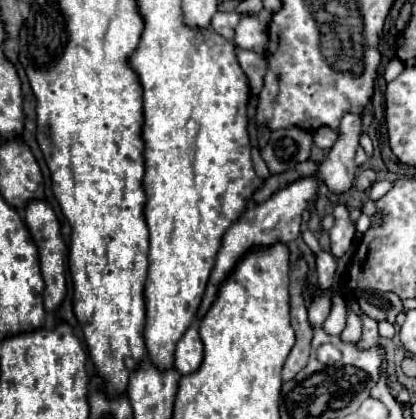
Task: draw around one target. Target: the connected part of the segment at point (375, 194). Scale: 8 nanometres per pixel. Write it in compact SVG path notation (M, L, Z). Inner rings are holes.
M377 181L377 183L373 183L373 187L369 189L369 199L373 199L373 201L377 201L377 199L381 199L389 189L391 189L391 181Z

